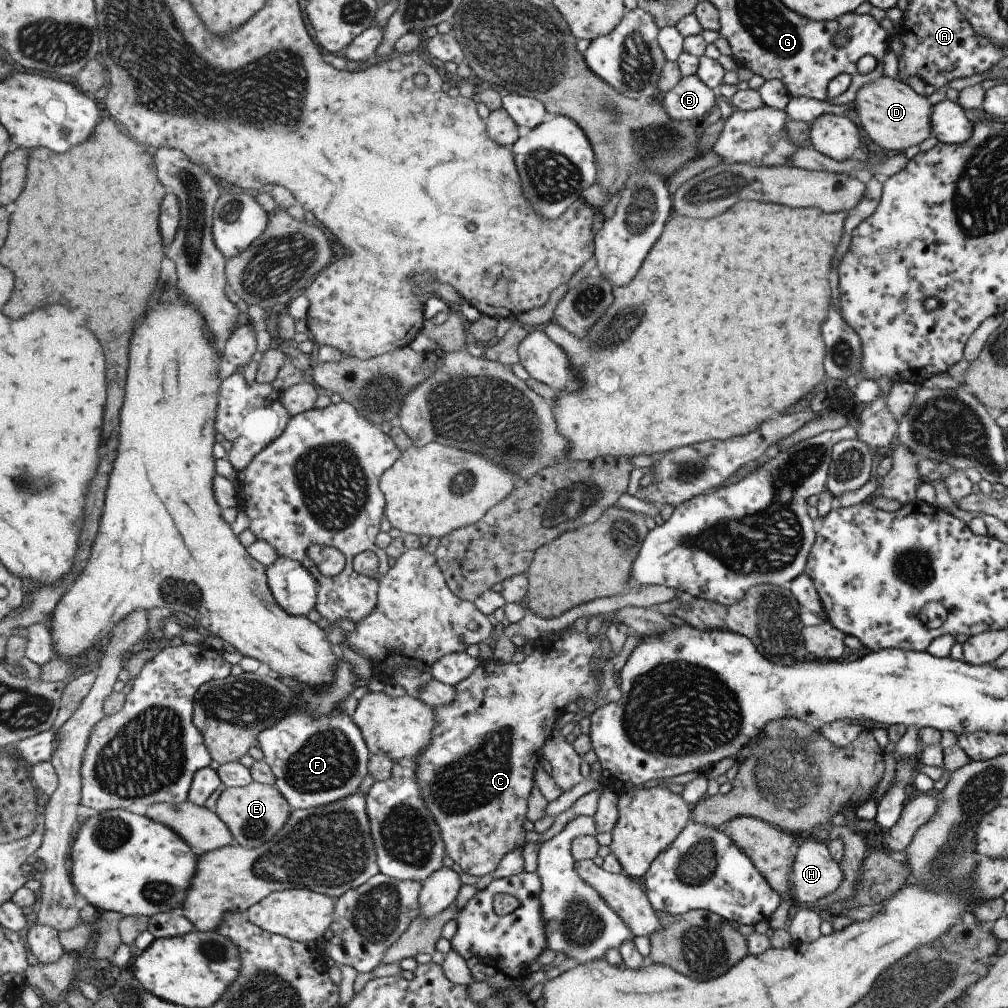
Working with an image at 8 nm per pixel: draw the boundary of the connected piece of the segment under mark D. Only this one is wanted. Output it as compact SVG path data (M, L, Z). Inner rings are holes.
M881 75L870 83L860 86L855 93L854 113L869 138L891 152L902 152L909 146L921 144L930 136L930 104L924 95L916 94L908 85Z

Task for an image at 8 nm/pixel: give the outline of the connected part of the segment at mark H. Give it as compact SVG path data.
M812 836L808 838L796 837L796 851L791 863L791 897L795 905L811 904L818 898L832 893L842 880L842 872L839 870L838 862L835 862L826 847L826 841L819 841Z

